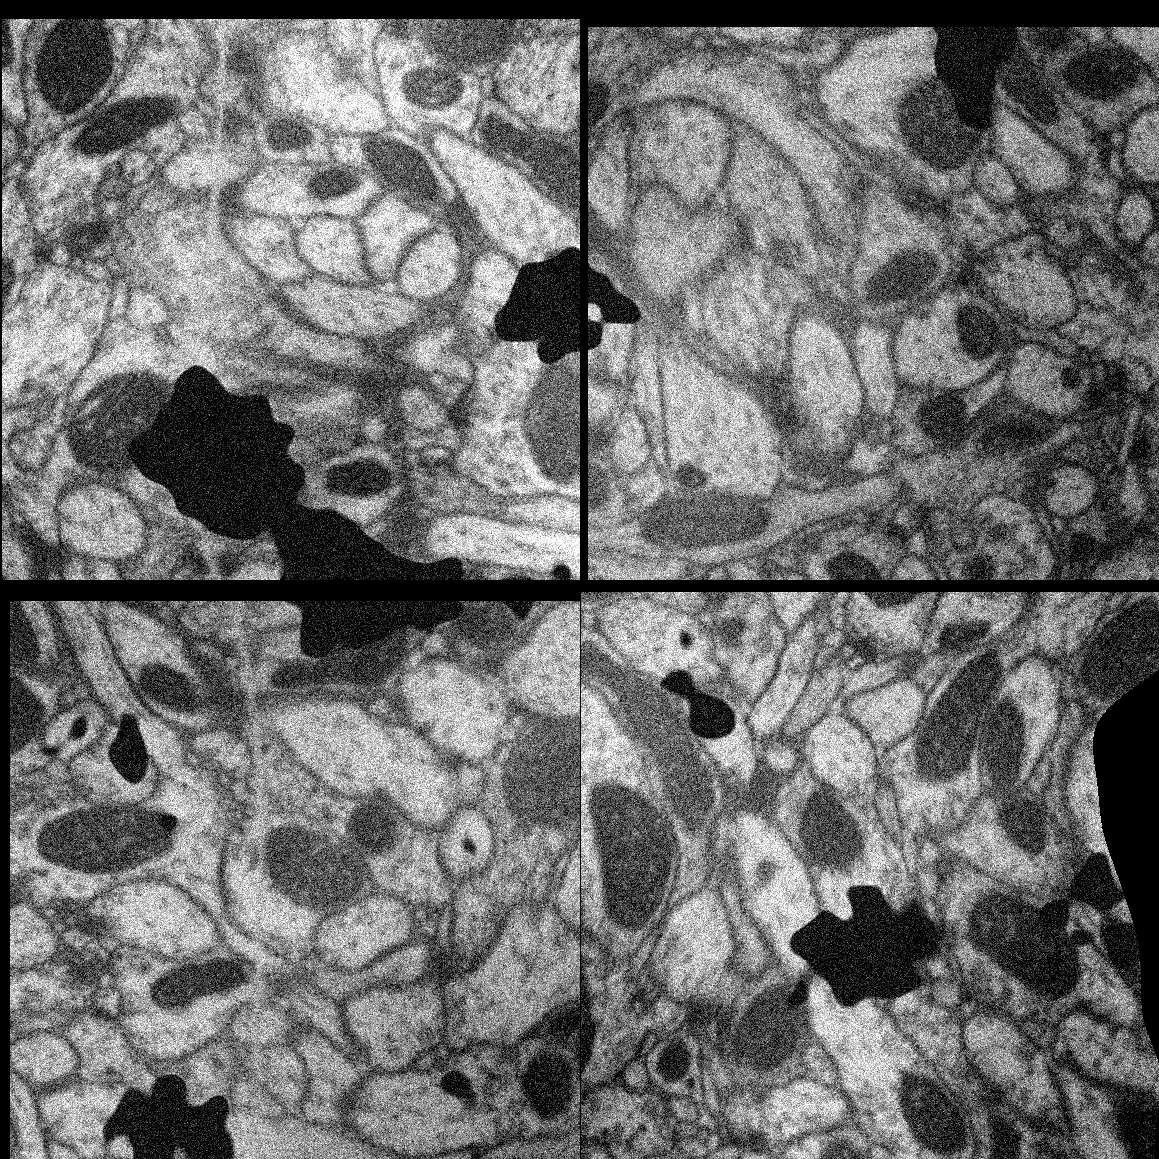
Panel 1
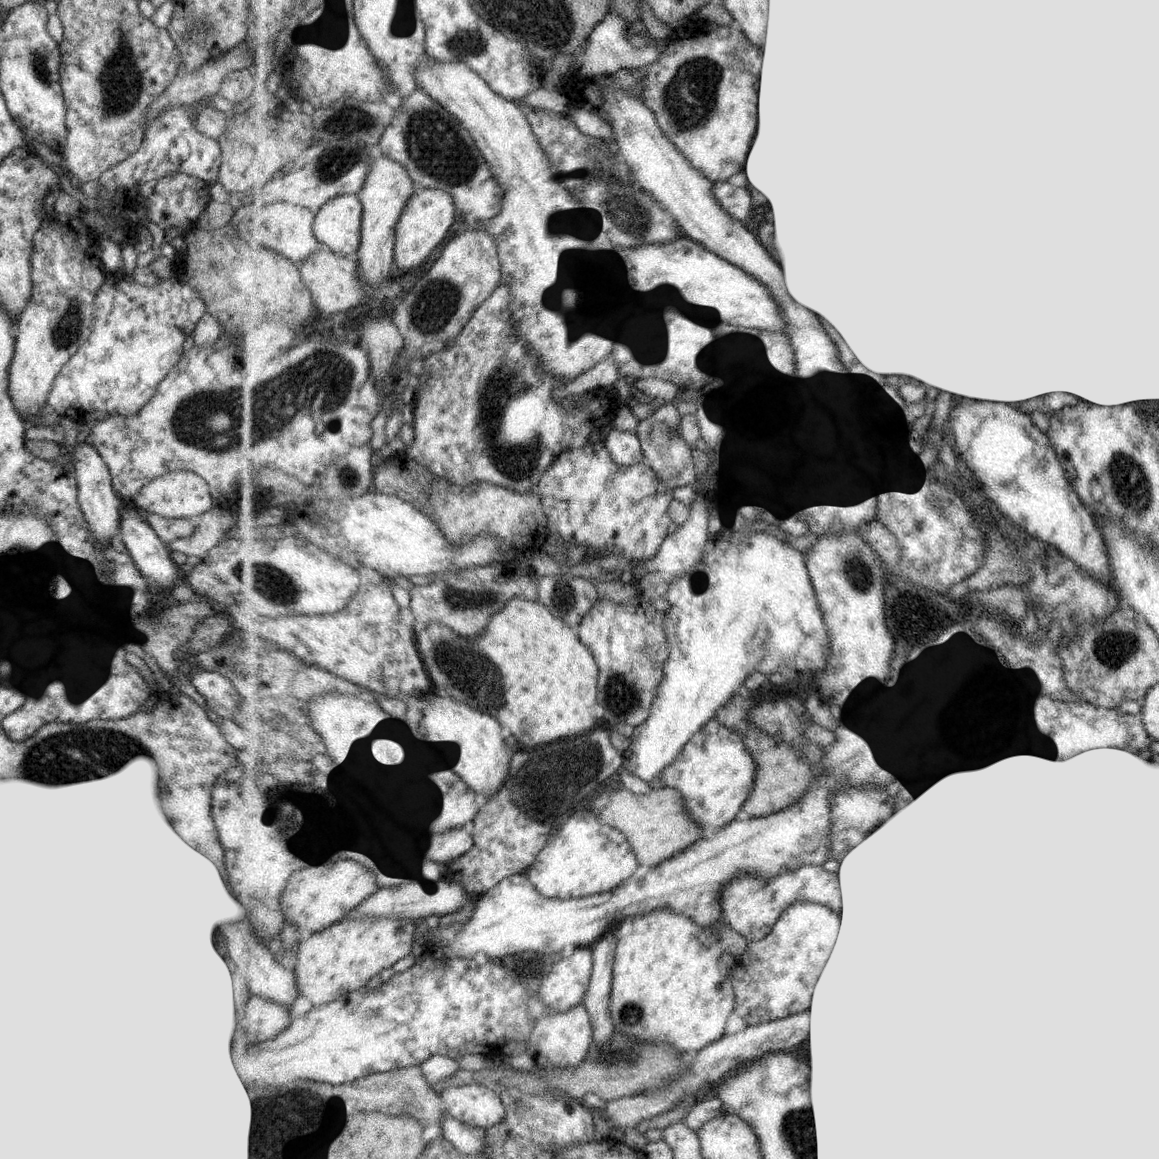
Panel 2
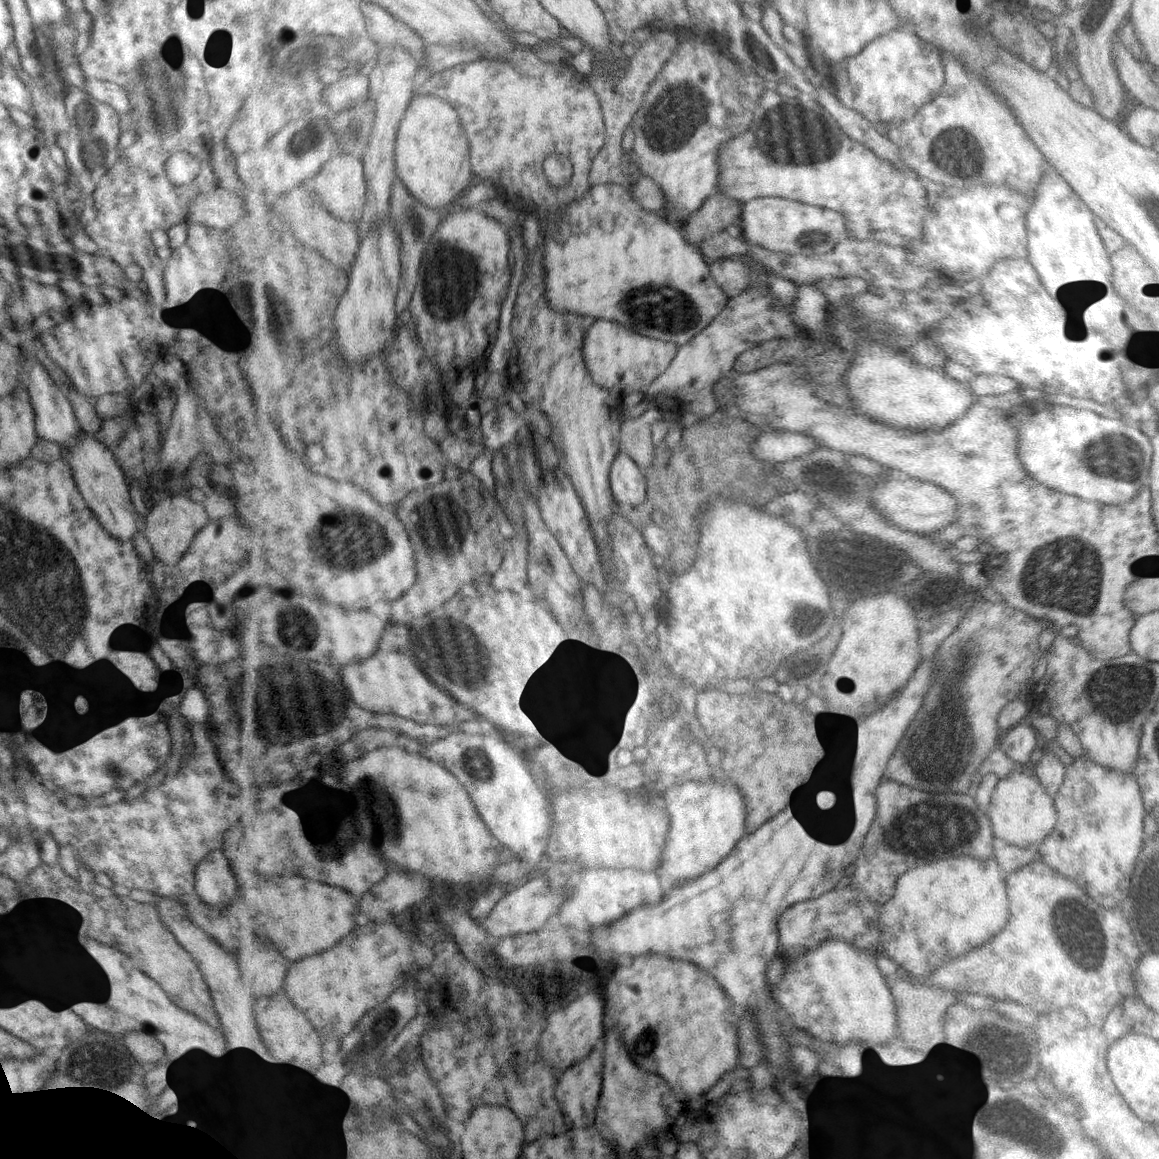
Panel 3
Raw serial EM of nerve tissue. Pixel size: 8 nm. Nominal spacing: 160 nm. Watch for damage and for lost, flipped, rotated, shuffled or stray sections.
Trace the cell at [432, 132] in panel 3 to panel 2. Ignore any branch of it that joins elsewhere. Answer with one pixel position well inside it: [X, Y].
[429, 216]

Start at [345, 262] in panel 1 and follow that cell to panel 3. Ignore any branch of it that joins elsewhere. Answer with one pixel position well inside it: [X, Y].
[341, 183]

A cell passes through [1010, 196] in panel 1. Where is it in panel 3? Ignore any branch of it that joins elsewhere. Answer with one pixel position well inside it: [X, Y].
[1019, 744]

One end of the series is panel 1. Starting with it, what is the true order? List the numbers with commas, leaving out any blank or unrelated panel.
1, 2, 3

